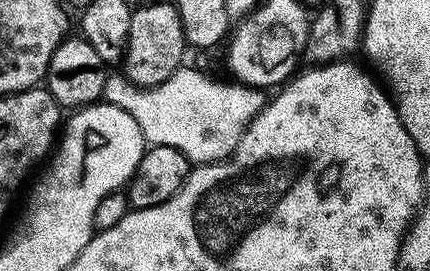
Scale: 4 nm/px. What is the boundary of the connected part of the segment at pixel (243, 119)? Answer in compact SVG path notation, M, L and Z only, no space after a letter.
M188 65L179 66L164 83L151 87L133 85L123 74L110 73L102 98L105 104L120 107L136 120L149 146L174 147L191 164L210 164L234 153L251 119L268 103L263 90L227 82L212 79Z

